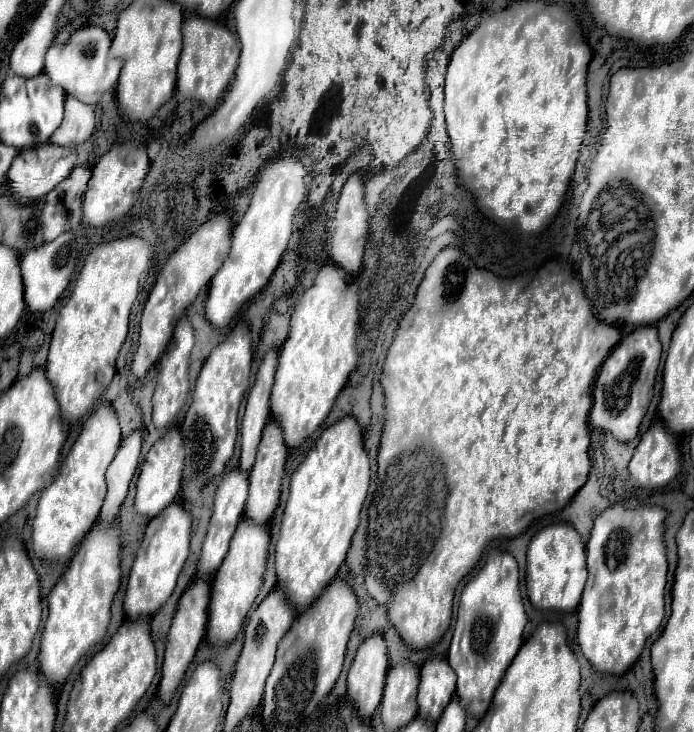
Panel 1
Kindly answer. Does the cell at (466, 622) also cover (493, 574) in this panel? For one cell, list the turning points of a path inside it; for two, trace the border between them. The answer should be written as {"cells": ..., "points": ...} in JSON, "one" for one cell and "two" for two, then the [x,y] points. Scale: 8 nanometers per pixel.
{"cells":"one","points":[[477,596]]}

